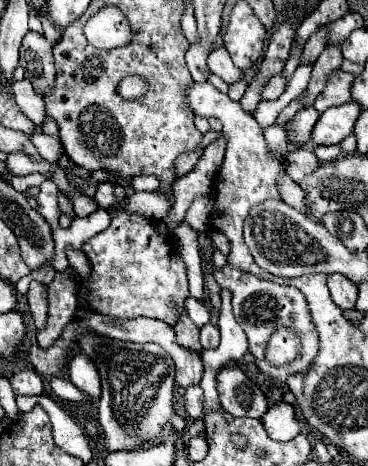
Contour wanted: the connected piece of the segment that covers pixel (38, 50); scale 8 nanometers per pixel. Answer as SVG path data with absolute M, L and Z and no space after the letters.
M28 32L20 44L20 66L26 72L26 80L34 84L38 94L44 94L52 88L56 72L52 46L42 34Z

